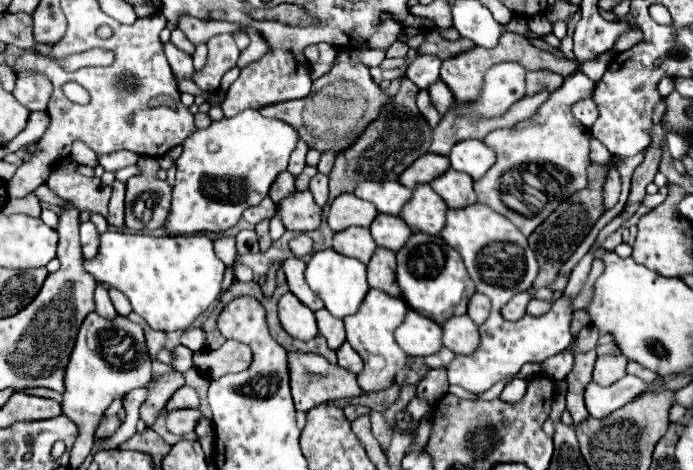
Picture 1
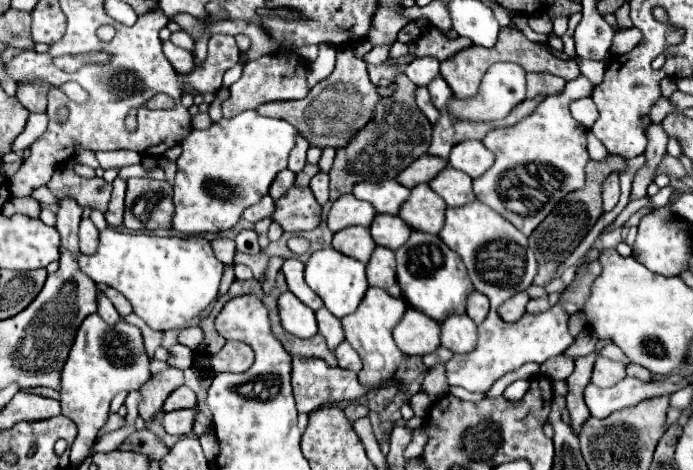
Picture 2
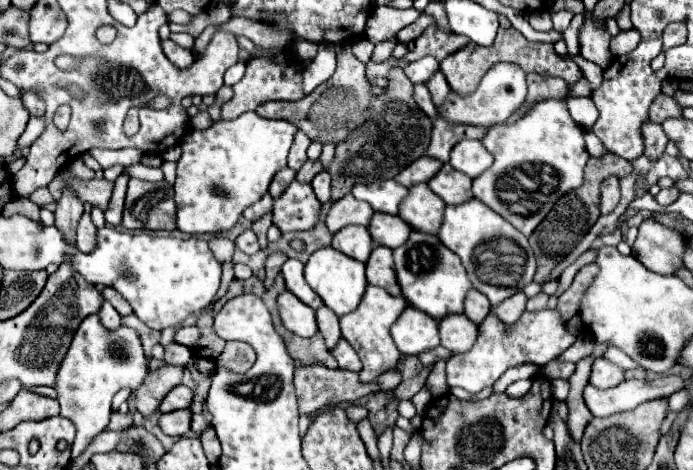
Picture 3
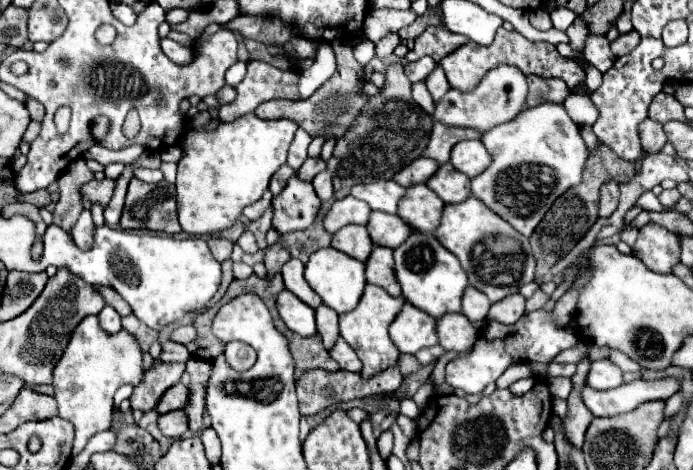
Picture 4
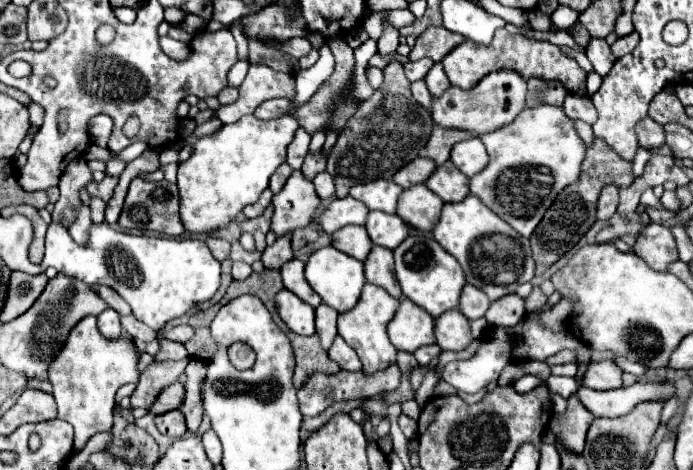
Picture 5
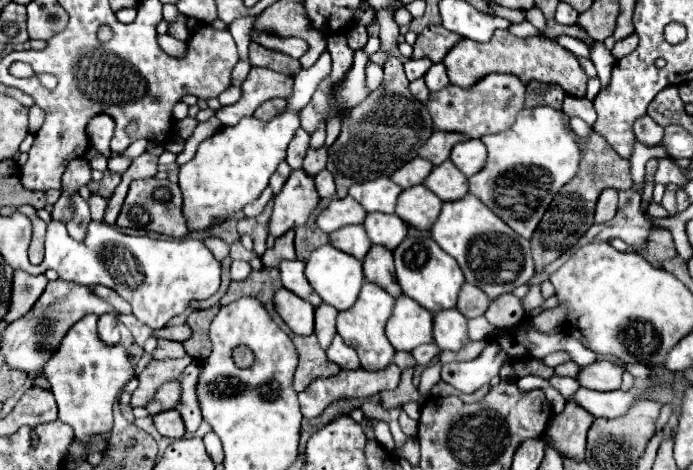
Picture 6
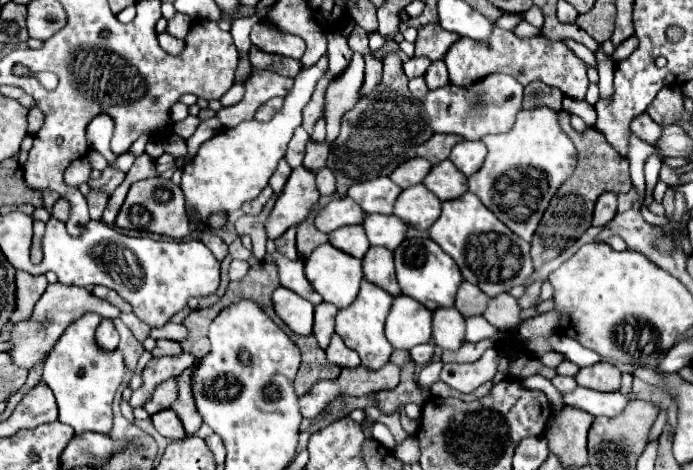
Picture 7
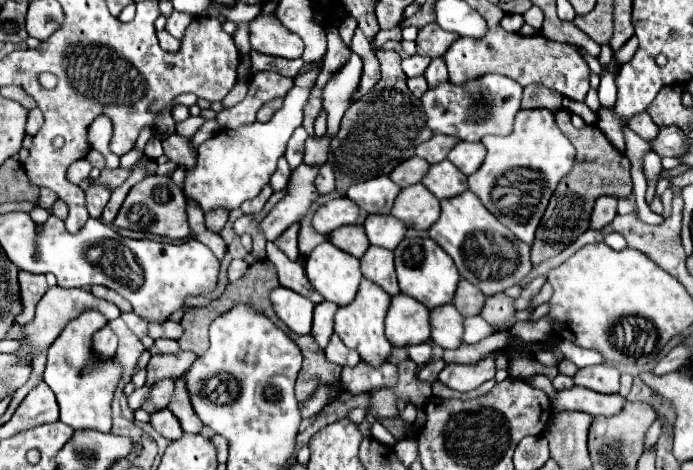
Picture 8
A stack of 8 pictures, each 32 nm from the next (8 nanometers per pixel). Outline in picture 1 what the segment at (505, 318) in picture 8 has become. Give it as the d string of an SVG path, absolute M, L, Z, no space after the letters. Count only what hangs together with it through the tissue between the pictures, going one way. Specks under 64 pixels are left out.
M520 292L516 294L504 308L502 308L502 316L506 320L520 320L526 314L526 306L532 300L530 292Z

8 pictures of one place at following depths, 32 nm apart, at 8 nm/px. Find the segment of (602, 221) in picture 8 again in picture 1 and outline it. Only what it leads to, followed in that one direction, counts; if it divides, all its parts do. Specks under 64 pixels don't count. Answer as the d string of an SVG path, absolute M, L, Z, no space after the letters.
M610 168L608 170L608 176L606 176L606 184L604 184L604 206L606 208L612 208L616 204L620 196L620 174L618 174L618 168Z

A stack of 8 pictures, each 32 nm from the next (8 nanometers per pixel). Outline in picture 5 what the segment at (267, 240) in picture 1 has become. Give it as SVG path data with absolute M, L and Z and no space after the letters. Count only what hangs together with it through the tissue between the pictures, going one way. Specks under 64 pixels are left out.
M268 206L268 208L264 210L264 214L258 216L256 220L244 220L244 222L240 224L242 232L250 232L250 234L254 236L256 248L258 248L260 252L266 248L266 234L268 234L268 230L270 230L270 218L272 218L272 206Z

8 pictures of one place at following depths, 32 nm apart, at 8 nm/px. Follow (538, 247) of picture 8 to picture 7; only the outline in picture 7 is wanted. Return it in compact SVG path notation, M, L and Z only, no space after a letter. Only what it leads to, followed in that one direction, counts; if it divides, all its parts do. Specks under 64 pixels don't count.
M560 112L560 126L576 144L580 158L578 158L576 172L560 186L560 190L552 198L552 204L544 212L540 224L534 232L534 238L532 238L534 268L540 268L542 264L560 256L568 246L572 246L592 226L594 204L602 192L612 190L612 192L620 194L620 192L628 192L632 188L632 180L628 174L628 160L624 156L620 156L604 140L604 136L600 136L600 132L596 132L594 128L588 128L584 134L574 132L570 126L570 116L566 112Z

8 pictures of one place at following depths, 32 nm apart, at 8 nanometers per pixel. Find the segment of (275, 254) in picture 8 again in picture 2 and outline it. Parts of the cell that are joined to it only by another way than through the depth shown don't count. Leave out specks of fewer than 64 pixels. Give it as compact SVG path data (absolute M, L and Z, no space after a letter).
M286 260L282 266L282 272L286 276L288 288L294 296L298 296L300 302L304 302L308 308L318 310L324 306L324 302L320 300L320 296L316 292L310 290L310 286L304 280L304 264L300 260Z

